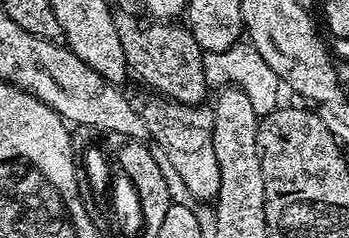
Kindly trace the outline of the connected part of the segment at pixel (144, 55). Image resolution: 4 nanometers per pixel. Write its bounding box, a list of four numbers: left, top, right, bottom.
[117,17,209,106]

